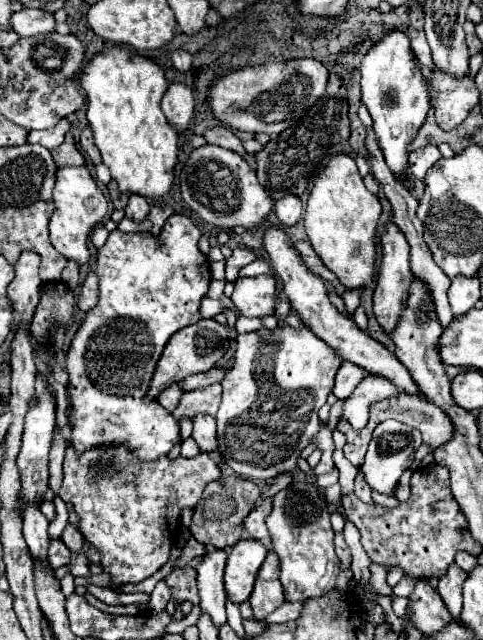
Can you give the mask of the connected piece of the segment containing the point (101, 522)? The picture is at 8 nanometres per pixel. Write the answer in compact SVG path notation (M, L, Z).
M67 443L59 495L77 511L83 537L101 551L101 565L111 575L113 585L141 583L169 561L181 525L181 511L195 509L207 483L217 481L217 477L221 477L221 469L207 453L193 459L163 457L159 461L143 461L135 457L127 445L99 445L77 455L73 443Z

